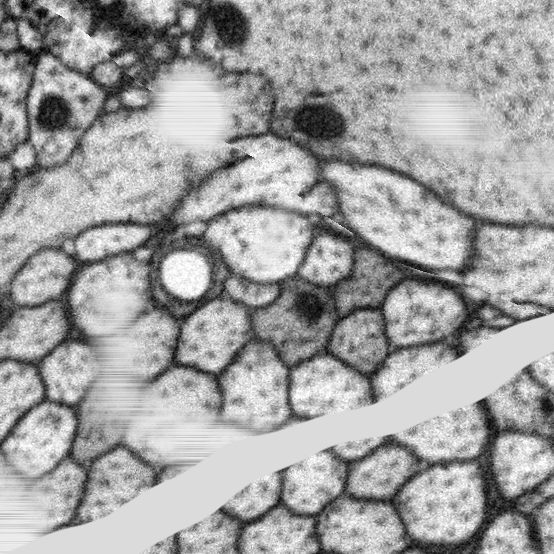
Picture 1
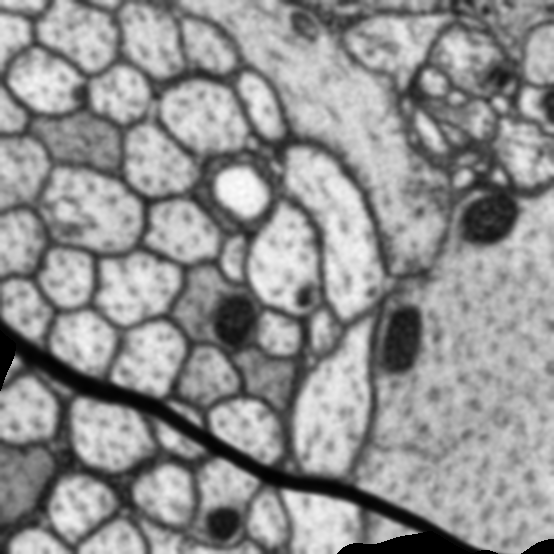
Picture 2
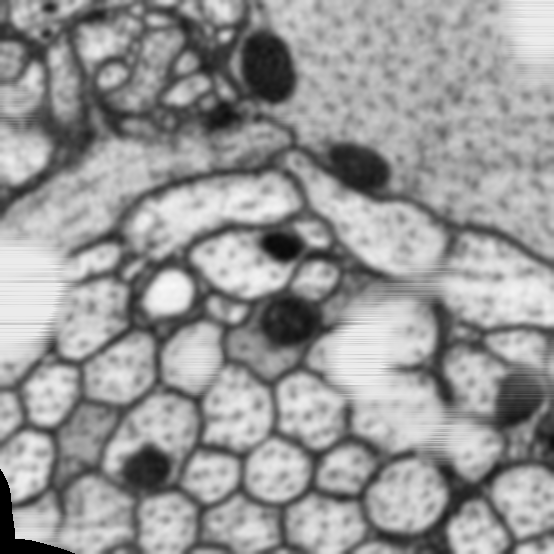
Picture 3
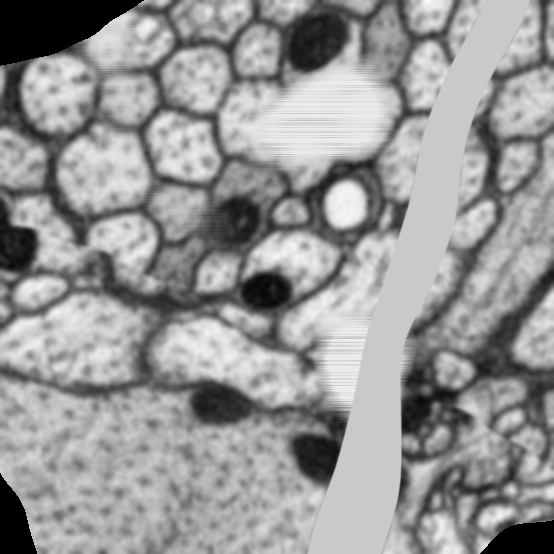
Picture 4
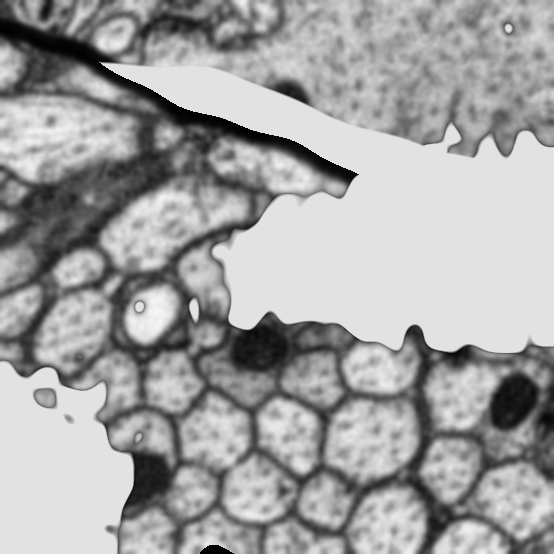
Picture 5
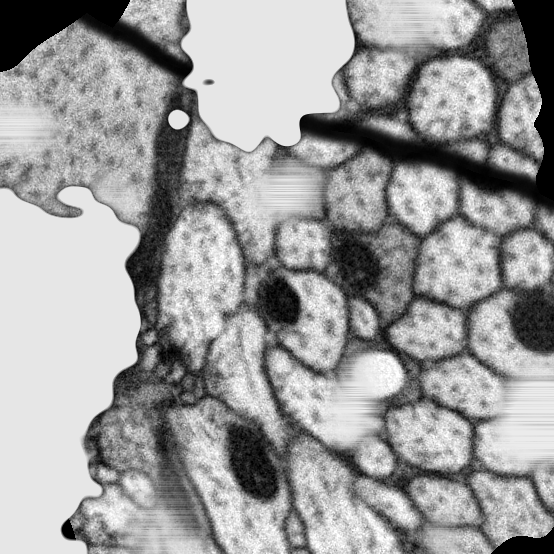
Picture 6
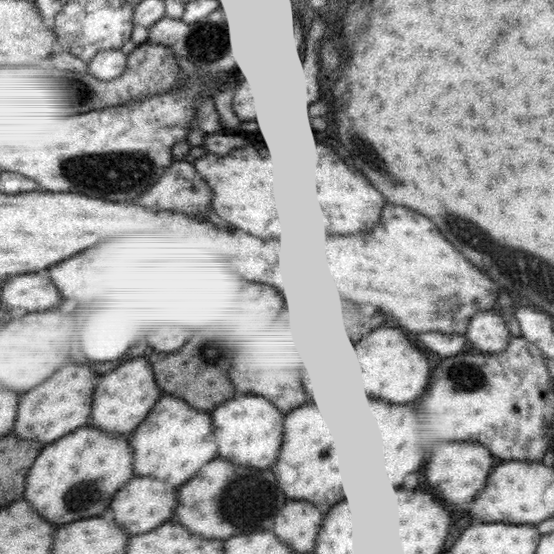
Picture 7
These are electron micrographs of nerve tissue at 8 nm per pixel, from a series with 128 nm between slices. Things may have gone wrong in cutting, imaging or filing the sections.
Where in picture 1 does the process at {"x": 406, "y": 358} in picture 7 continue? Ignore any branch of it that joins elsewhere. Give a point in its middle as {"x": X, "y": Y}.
{"x": 417, "y": 313}

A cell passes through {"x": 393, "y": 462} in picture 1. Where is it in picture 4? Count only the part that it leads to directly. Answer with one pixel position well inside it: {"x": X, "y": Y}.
{"x": 127, "y": 99}

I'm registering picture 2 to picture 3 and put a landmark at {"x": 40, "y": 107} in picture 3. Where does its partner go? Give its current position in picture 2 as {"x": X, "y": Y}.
{"x": 397, "y": 17}

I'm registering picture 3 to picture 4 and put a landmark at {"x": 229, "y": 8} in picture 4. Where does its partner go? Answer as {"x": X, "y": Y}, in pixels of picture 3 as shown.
{"x": 215, "y": 532}

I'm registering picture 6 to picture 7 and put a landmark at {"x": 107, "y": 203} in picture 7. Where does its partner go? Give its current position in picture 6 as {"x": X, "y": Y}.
{"x": 272, "y": 435}

